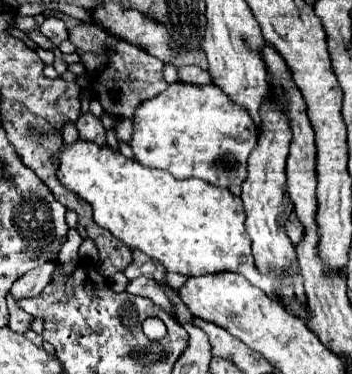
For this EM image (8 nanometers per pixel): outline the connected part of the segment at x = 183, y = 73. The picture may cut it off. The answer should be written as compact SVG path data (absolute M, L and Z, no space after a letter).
M191 65L191 67L179 67L177 71L179 71L179 79L183 83L195 83L195 85L207 85L207 83L211 83L209 73L205 69L201 69L201 67L195 67L195 65Z

